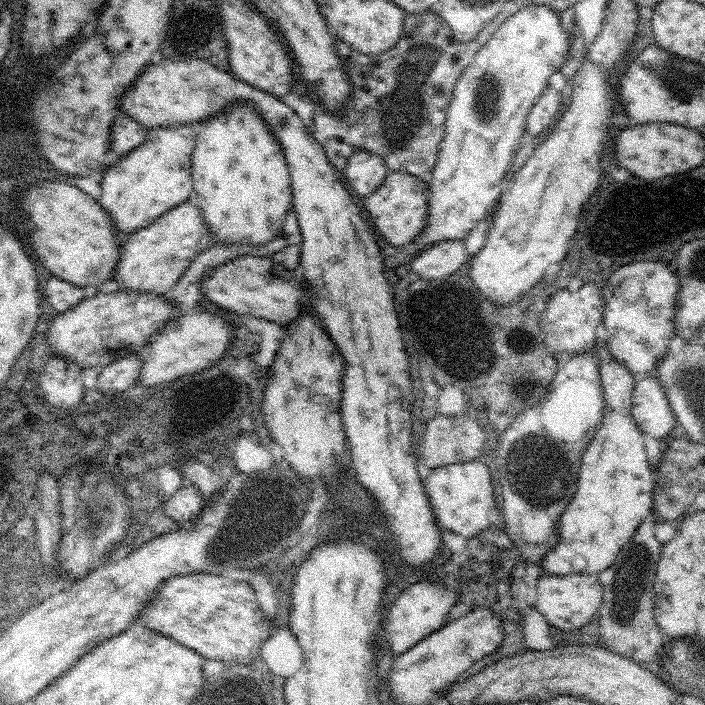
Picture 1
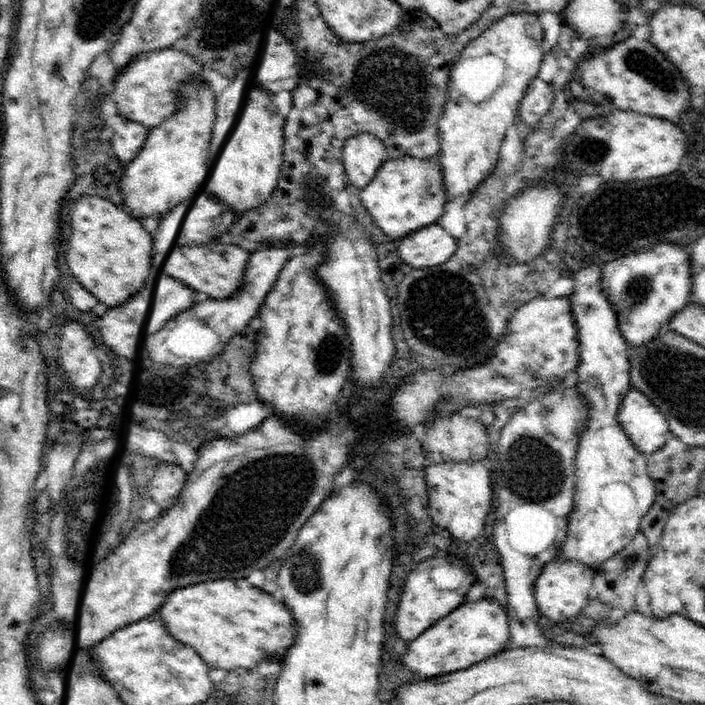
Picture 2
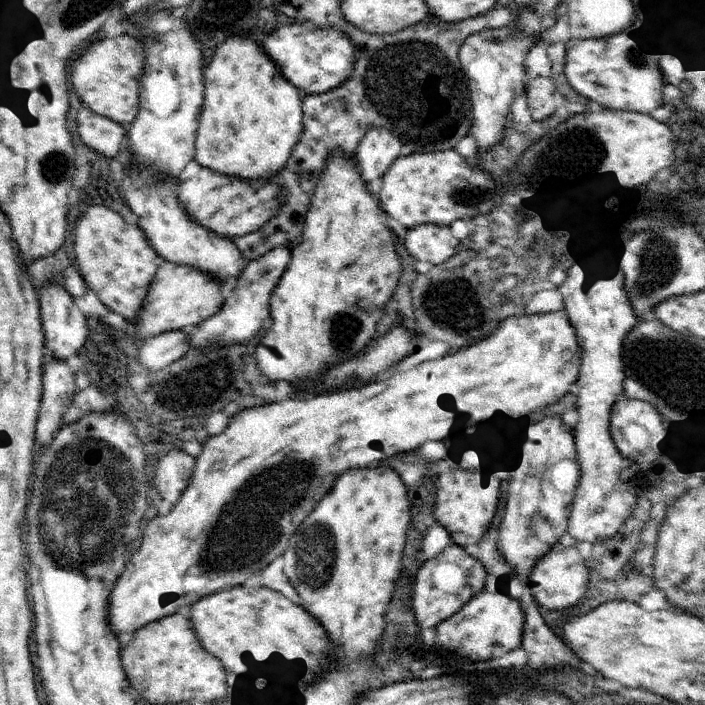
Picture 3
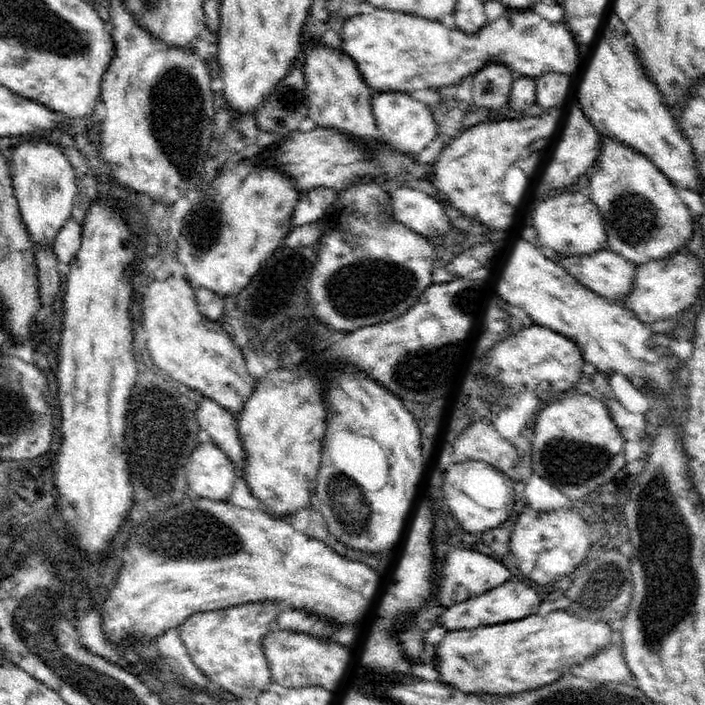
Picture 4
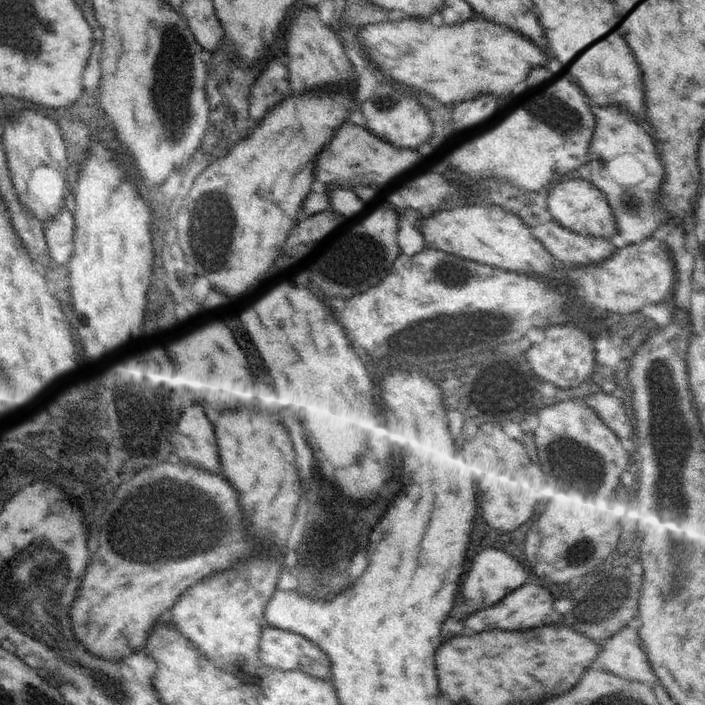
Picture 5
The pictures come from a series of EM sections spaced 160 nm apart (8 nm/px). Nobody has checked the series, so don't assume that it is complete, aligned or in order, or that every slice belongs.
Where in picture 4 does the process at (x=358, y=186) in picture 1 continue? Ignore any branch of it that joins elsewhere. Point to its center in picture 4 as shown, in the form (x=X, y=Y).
(x=407, y=125)

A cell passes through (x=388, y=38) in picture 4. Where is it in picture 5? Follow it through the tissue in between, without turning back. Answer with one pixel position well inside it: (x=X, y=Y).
(x=459, y=63)

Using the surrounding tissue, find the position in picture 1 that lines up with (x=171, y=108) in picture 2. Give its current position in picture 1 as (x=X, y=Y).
(x=158, y=104)

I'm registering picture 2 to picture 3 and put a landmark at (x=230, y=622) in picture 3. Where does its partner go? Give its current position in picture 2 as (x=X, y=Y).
(x=223, y=620)

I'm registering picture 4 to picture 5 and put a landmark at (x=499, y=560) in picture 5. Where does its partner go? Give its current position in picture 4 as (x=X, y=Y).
(x=487, y=561)

